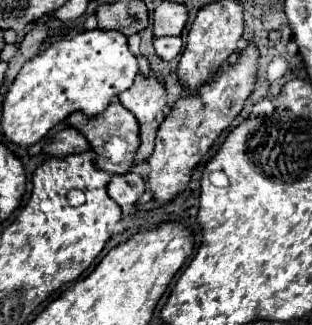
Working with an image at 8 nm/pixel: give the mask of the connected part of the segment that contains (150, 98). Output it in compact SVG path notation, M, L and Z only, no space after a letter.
M138 75L134 85L118 95L120 103L134 113L140 127L141 144L135 153L134 165L146 161L154 149L154 135L164 119L166 91L160 77Z

